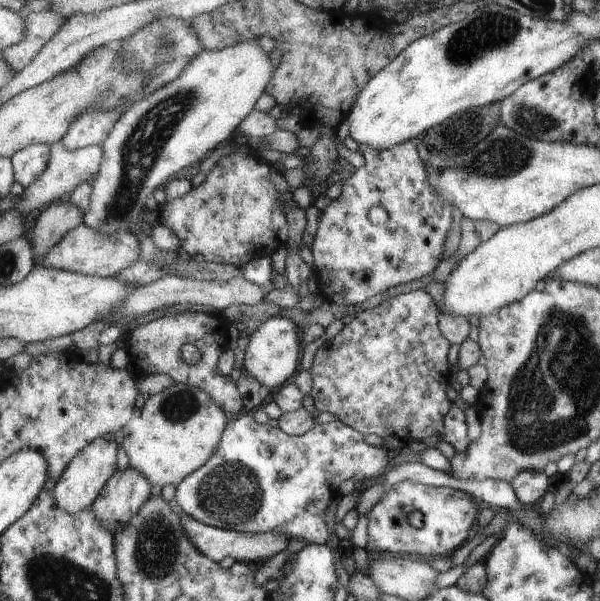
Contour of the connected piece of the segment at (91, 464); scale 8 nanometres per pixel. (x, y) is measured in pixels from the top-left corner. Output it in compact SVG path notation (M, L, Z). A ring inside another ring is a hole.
M109 433L96 438L77 453L76 458L68 464L68 467L65 467L64 474L57 479L55 486L50 490L52 499L60 511L78 513L92 506L100 496L104 484L115 472L115 449L117 449L115 437L113 433Z

